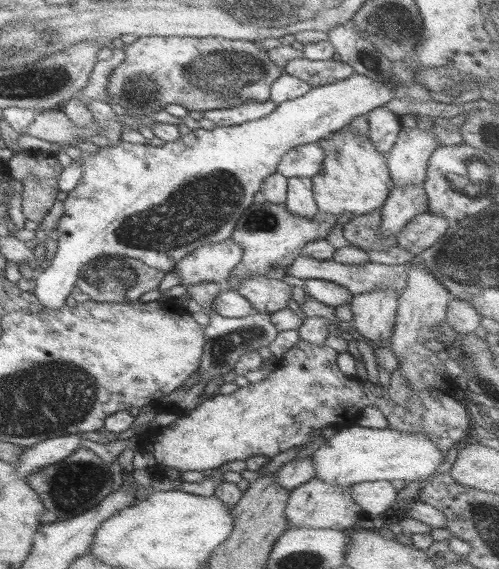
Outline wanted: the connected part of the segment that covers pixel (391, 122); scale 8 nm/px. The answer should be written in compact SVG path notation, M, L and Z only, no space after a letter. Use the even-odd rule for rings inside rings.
M383 106L368 111L366 115L367 138L369 138L371 146L379 151L379 154L385 156L395 144L395 139L401 128L400 119Z

